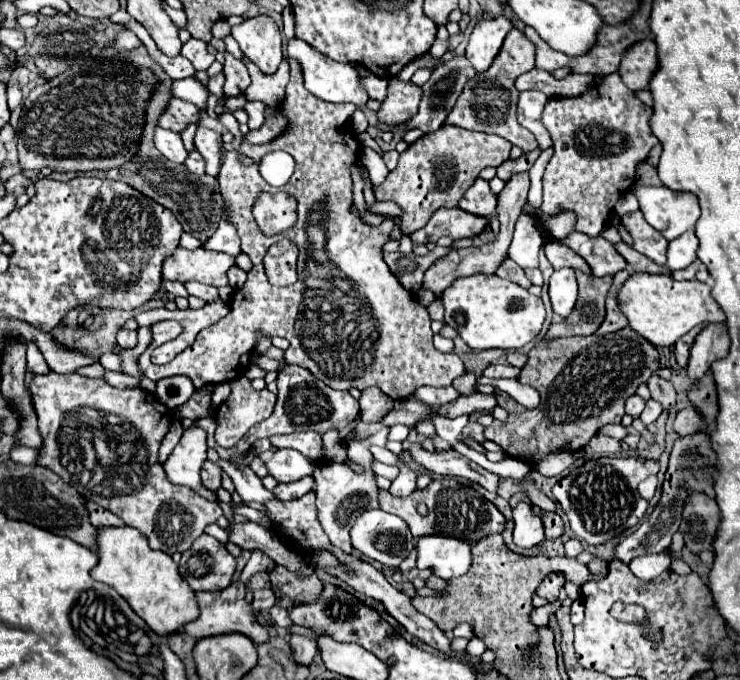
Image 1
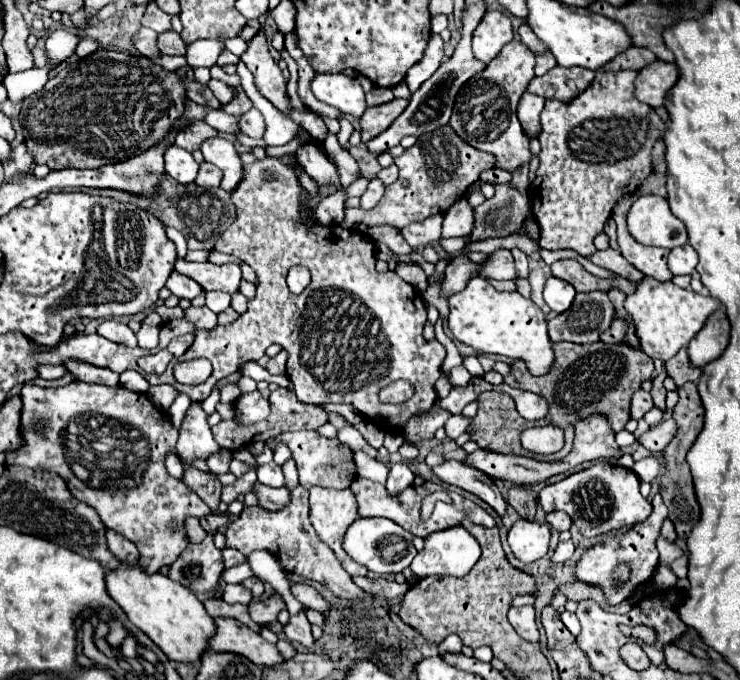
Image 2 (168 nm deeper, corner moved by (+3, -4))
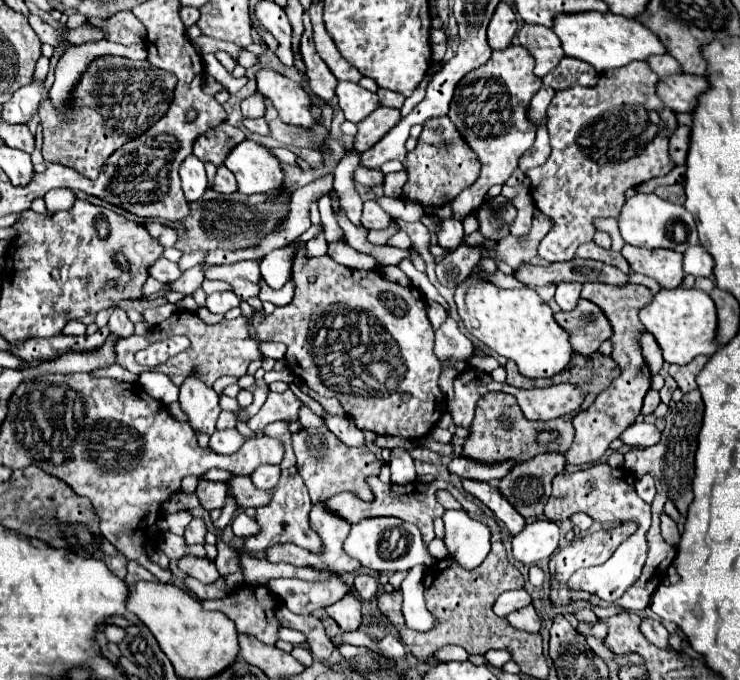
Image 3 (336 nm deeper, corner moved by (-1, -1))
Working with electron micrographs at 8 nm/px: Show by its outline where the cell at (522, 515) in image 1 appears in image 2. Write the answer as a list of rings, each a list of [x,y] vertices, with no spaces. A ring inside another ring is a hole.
[[[516,520],[508,532],[508,544],[522,562],[534,562],[548,552],[550,526],[530,520]]]

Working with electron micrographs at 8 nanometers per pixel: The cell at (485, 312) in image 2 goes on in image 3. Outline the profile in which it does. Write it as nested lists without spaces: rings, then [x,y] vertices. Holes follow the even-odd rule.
[[[476,275],[456,287],[456,307],[466,329],[498,355],[512,359],[524,377],[552,377],[572,359],[568,333],[554,321],[552,309],[530,287],[498,289]]]

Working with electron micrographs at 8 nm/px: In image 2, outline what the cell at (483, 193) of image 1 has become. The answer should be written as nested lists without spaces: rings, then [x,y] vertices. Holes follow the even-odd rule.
[[[468,198],[452,204],[448,212],[444,212],[444,238],[452,236],[468,236],[474,226],[474,208],[468,204]]]

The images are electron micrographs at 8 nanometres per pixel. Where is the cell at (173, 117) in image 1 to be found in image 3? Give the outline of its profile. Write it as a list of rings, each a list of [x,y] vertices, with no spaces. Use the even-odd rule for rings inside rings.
[[[230,123],[220,125],[220,129],[210,129],[204,137],[196,139],[194,145],[194,155],[200,161],[210,161],[216,167],[224,163],[228,153],[246,139],[246,133]]]

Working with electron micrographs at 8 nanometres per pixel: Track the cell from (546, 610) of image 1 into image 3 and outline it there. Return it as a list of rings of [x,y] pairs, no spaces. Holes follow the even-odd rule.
[[[528,605],[524,609],[518,609],[518,611],[512,611],[508,615],[508,621],[510,621],[512,627],[528,631],[528,633],[536,633],[540,629],[540,617],[538,617],[538,613],[532,605]]]

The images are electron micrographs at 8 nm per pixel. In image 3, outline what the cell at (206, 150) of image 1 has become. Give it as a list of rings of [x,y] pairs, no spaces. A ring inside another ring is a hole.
[[[250,139],[232,149],[224,165],[236,175],[240,187],[238,191],[244,195],[270,193],[286,185],[286,175],[280,159],[272,151]]]

